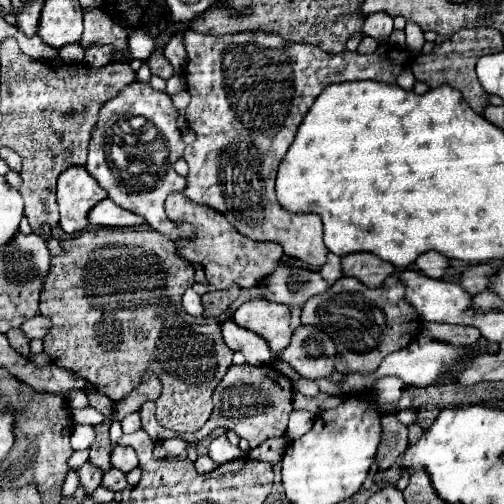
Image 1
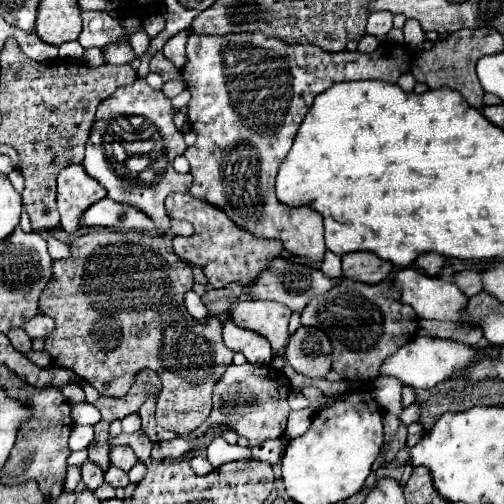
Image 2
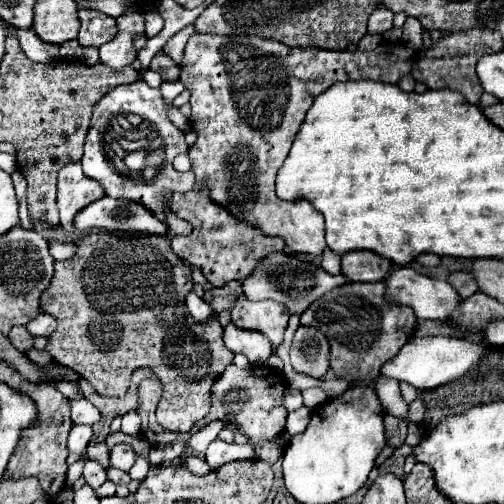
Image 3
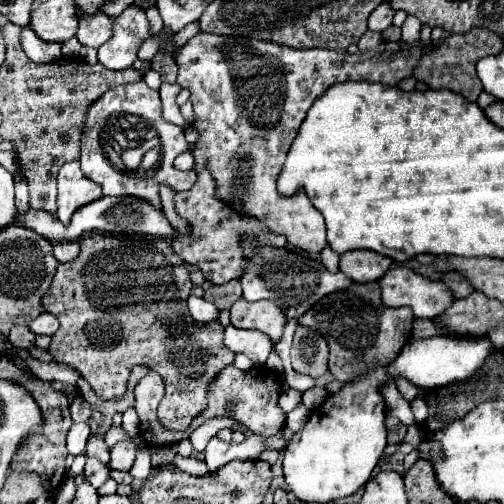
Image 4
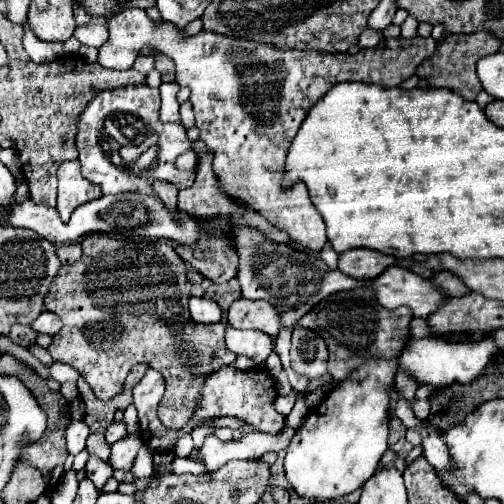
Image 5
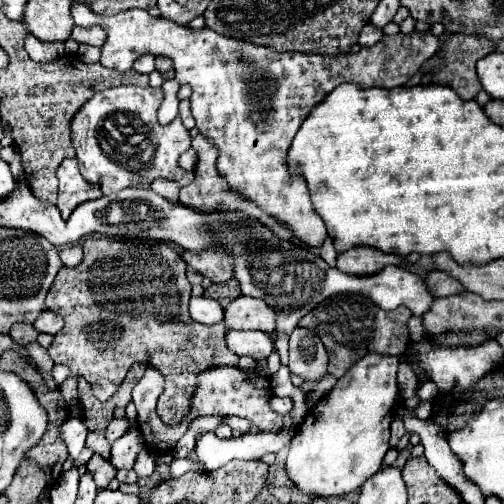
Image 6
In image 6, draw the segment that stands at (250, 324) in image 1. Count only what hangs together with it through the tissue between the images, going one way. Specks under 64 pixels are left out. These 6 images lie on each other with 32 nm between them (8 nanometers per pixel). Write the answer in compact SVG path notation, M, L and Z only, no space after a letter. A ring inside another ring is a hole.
M238 296L224 310L224 324L232 330L262 330L272 334L276 330L276 312L264 300Z

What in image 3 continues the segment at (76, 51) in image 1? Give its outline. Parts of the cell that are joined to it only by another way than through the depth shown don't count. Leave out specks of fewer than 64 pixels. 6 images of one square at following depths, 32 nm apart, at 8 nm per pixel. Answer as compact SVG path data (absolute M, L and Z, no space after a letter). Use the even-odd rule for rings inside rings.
M68 40L60 46L60 56L62 58L80 58L82 56L82 46L78 44L78 40Z

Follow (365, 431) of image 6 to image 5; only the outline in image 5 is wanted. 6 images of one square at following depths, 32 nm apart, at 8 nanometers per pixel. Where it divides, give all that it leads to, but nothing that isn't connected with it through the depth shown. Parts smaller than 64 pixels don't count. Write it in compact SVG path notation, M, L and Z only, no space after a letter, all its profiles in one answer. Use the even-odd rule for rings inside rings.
M366 360L308 414L284 458L286 480L300 498L314 502L342 498L358 490L376 472L388 448L388 408L394 374L396 360Z

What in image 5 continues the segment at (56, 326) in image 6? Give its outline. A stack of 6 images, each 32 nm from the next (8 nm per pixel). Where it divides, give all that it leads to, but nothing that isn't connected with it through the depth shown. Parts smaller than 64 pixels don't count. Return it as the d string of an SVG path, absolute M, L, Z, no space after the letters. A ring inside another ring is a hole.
M42 312L32 324L32 330L38 332L38 334L48 334L48 336L54 336L60 328L62 328L62 322L56 314L52 312Z

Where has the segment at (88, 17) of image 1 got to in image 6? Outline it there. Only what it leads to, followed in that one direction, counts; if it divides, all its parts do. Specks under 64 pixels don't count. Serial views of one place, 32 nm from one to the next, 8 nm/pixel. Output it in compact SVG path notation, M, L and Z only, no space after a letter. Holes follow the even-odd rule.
M92 26L92 28L74 28L72 30L72 38L78 40L80 44L90 44L90 46L102 46L106 40L106 34L100 26Z

